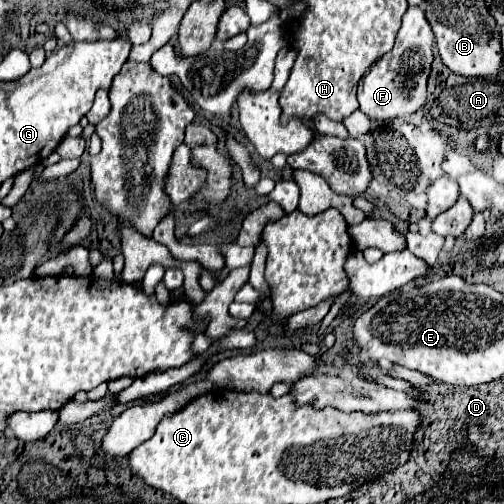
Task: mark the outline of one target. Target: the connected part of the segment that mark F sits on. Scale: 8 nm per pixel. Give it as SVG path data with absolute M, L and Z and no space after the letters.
M409 7L403 15L403 23L399 27L395 47L379 57L369 73L363 77L357 97L363 113L369 119L395 119L401 115L411 115L425 105L427 99L427 77L433 63L433 33L427 25L425 13L421 7Z

